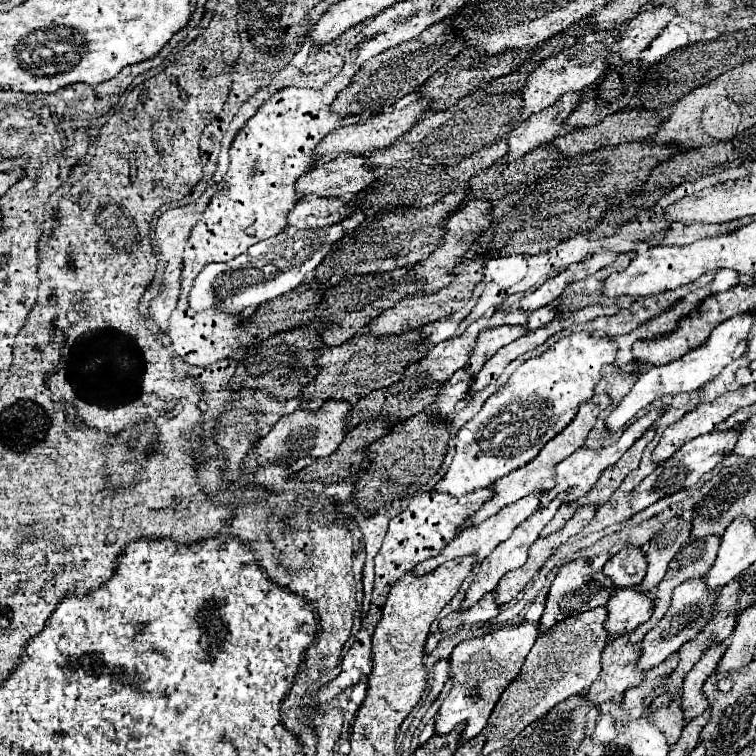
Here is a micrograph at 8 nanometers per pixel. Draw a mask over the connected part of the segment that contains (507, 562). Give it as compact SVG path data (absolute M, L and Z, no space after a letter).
M557 495L547 507L535 511L529 519L525 519L521 525L517 525L515 531L511 533L511 537L509 537L507 541L499 543L499 545L493 549L493 553L479 565L479 573L477 573L475 581L469 585L469 589L467 589L467 593L465 593L465 599L461 601L461 607L459 607L459 609L469 609L471 605L475 605L485 593L491 593L491 591L495 589L497 581L499 581L505 573L509 573L509 571L513 571L513 569L519 569L519 567L527 561L527 549L529 549L529 545L539 537L541 529L549 523L549 519L553 519L553 515L555 515L555 511L561 507L563 499L565 499L565 495Z

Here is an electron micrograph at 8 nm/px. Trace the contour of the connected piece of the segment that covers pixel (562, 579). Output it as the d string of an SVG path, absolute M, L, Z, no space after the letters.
M577 559L577 561L571 561L567 565L563 565L557 571L557 575L551 583L551 589L547 593L545 611L539 619L539 633L545 633L547 629L551 629L555 623L563 621L569 615L579 615L583 611L605 605L605 601L609 601L609 597L613 593L615 593L615 589L613 589L613 583L609 583L609 577L605 577L601 571L593 573L587 559Z

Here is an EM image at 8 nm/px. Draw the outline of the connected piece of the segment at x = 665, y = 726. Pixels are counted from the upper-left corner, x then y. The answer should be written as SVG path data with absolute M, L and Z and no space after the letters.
M659 695L651 705L649 709L645 711L645 715L661 729L661 733L665 735L667 739L667 745L671 747L679 735L681 735L681 729L685 725L683 717L681 717L681 703L679 703L679 697L669 697L669 695Z

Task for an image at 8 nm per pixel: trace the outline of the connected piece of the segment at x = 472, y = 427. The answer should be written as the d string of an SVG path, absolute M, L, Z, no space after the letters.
M575 333L553 343L543 355L525 361L503 389L495 391L481 411L457 431L455 457L435 491L461 497L529 463L543 449L545 441L569 425L577 407L591 399L593 387L601 379L601 369L615 361L615 353L617 345L609 339Z

